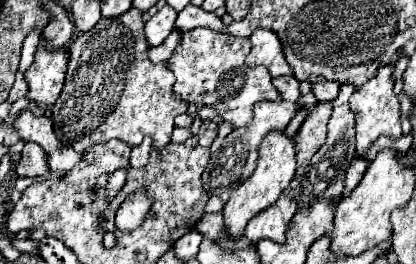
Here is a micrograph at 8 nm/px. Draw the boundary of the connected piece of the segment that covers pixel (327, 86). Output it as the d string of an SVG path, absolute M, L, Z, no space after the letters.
M322 82L322 84L312 84L312 92L320 102L332 102L338 96L340 86L336 82Z

